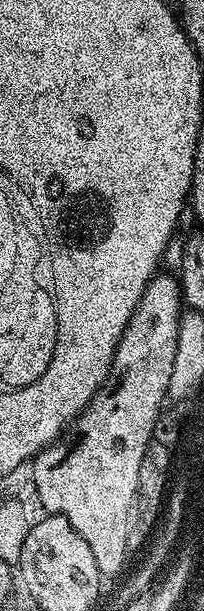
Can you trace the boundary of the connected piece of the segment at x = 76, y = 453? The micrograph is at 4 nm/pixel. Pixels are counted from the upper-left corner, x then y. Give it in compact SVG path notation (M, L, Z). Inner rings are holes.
M157 275L148 282L146 291L118 343L112 356L112 366L103 387L96 392L94 399L80 412L66 436L55 445L36 454L30 462L32 485L40 500L43 512L64 517L86 539L94 559L98 563L101 578L116 577L128 561L129 521L131 509L139 491L139 471L147 445L154 440L156 420L160 408L168 397L164 385L170 387L170 371L174 371L174 351L178 351L178 327L182 312L180 282L175 276Z

